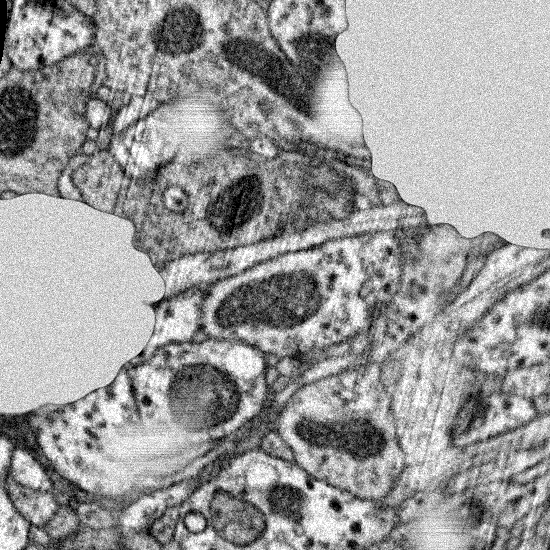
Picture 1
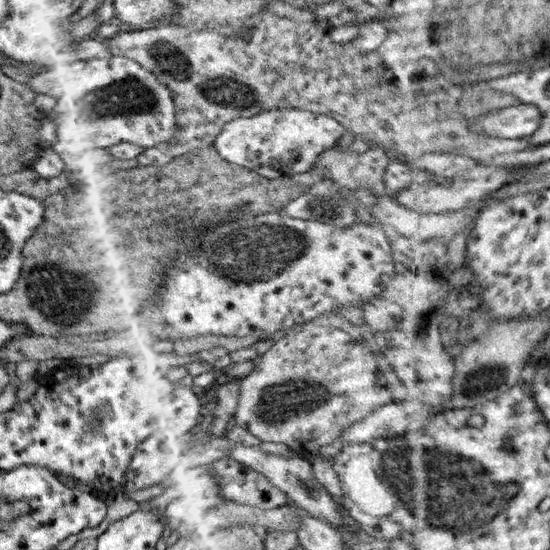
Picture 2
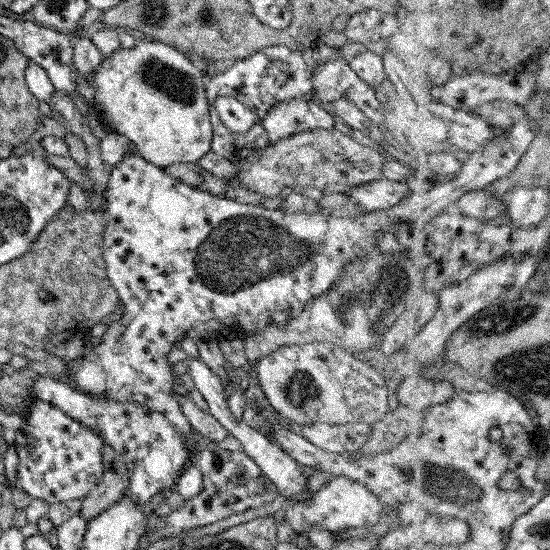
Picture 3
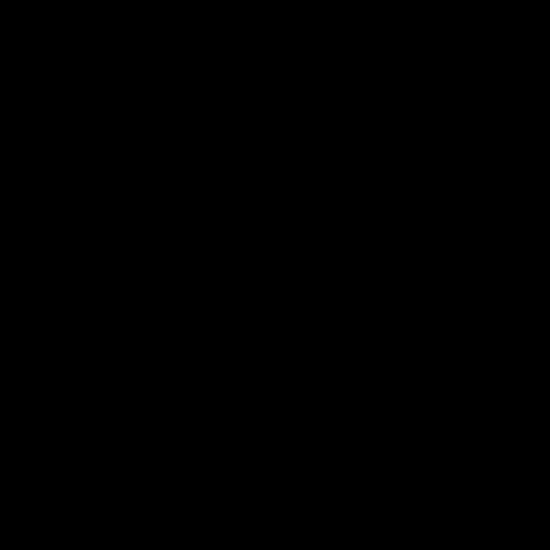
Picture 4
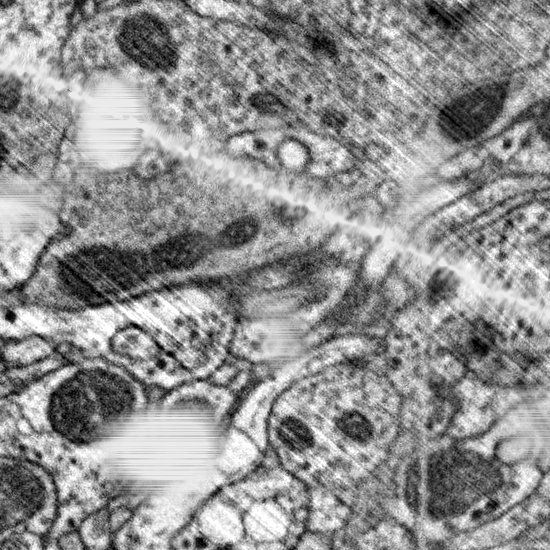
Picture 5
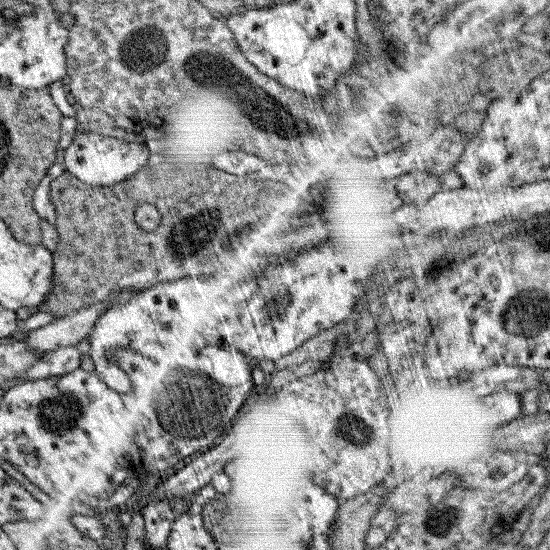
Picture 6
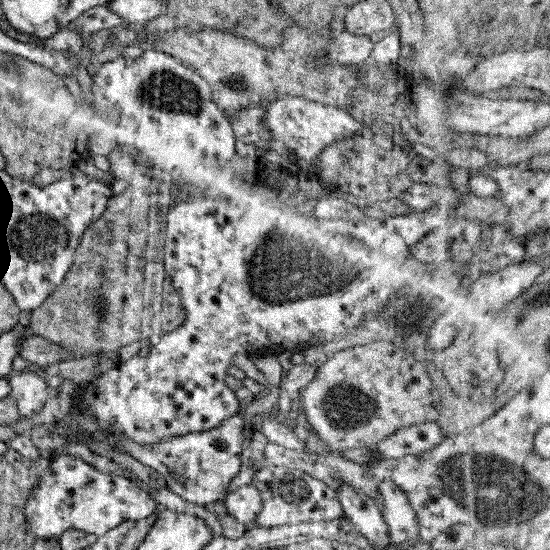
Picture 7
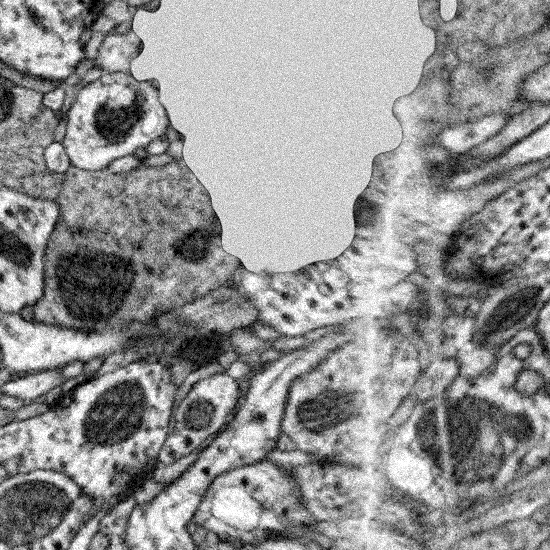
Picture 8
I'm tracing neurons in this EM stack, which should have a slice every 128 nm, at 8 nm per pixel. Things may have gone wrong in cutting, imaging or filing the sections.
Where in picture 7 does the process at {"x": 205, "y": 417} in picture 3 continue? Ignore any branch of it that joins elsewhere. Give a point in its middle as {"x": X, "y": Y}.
{"x": 334, "y": 470}

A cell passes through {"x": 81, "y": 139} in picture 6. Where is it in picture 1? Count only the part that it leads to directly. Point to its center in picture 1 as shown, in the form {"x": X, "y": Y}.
{"x": 147, "y": 145}

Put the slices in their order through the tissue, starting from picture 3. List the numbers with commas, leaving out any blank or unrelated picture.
3, 7, 2, 8, 5, 6, 1

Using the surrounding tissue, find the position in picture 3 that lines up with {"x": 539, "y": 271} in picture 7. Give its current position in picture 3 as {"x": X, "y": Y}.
{"x": 507, "y": 293}

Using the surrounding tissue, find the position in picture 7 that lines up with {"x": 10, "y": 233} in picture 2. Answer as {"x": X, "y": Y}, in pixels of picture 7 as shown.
{"x": 62, "y": 238}

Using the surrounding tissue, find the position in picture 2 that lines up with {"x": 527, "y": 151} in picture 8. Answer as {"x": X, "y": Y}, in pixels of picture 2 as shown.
{"x": 514, "y": 178}

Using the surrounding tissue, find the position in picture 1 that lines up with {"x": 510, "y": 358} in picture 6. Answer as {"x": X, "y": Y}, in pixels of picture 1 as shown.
{"x": 522, "y": 360}

